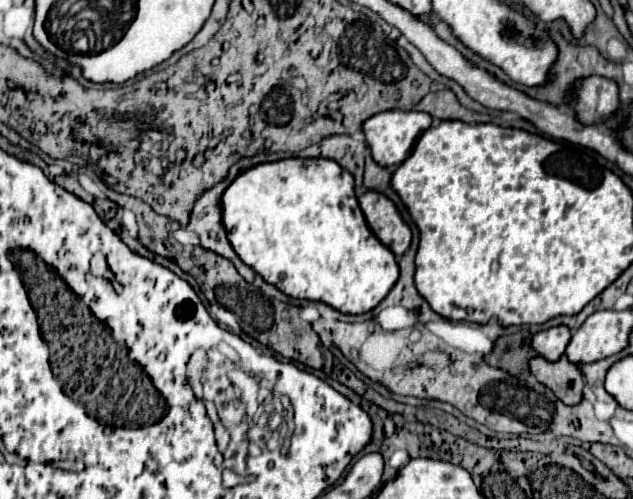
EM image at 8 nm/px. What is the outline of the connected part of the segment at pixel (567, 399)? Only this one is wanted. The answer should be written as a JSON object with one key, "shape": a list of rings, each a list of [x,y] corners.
{"shape":[[[565,355],[555,363],[533,357],[529,367],[537,381],[547,385],[565,405],[577,405],[583,399],[583,373]]]}

